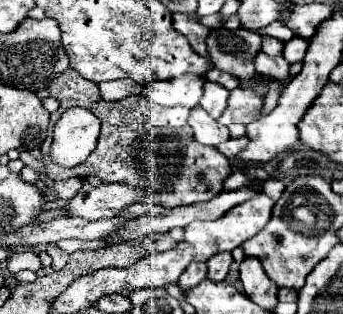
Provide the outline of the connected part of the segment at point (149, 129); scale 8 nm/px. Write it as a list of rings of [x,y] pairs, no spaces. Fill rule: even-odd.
[[[67,69],[57,79],[53,79],[47,87],[49,95],[59,101],[59,109],[51,113],[47,139],[39,147],[43,153],[43,163],[47,177],[51,181],[61,181],[69,177],[89,177],[95,175],[105,183],[125,183],[131,187],[143,187],[149,189],[151,185],[151,171],[153,171],[153,193],[165,193],[161,199],[153,199],[149,205],[161,205],[161,207],[179,207],[179,205],[191,205],[199,201],[209,201],[217,193],[223,191],[223,181],[231,173],[231,165],[223,153],[219,153],[215,147],[203,147],[193,139],[193,129],[187,123],[189,109],[187,107],[161,107],[143,95],[125,97],[121,101],[105,101],[99,97],[99,87],[95,81],[83,79],[75,69]],[[69,107],[85,107],[91,113],[95,113],[101,119],[101,137],[97,141],[95,151],[89,155],[89,159],[73,169],[63,169],[55,165],[49,157],[51,149],[51,133],[53,125],[59,119],[59,115]]]

